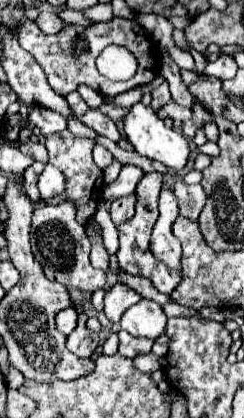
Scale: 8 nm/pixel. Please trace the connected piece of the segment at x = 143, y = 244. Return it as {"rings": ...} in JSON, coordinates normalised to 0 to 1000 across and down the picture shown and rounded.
{"rings":[[[611,411],[611,416],[586,416],[578,435],[561,440],[561,493],[553,493],[553,517],[488,541],[488,598],[480,598],[480,617],[488,617],[488,636],[504,641],[504,651],[520,656],[545,656],[545,660],[594,660],[627,675],[627,684],[668,699],[668,703],[701,703],[709,689],[742,675],[742,656],[684,641],[668,627],[635,622],[619,598],[611,598],[611,565],[619,565],[619,550],[635,541],[635,526],[643,526],[643,474],[652,474],[652,455],[660,455],[660,440],[668,440],[668,416],[660,411]]]}

